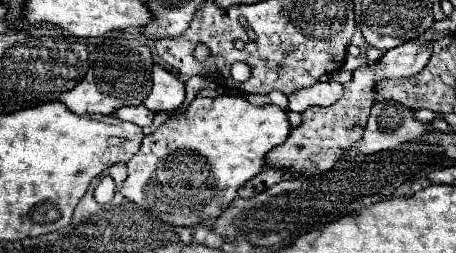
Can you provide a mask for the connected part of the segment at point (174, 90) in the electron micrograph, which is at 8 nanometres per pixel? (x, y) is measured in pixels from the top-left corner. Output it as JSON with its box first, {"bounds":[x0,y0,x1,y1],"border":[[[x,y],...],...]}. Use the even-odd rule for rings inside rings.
{"bounds":[142,64,184,112],"border":[[[160,64],[152,70],[152,92],[142,102],[152,112],[174,112],[184,102],[184,84]]]}

